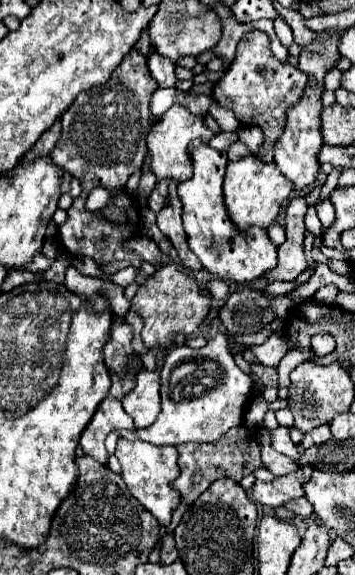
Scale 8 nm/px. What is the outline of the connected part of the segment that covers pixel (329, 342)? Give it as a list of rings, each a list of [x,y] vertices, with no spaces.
[[[329,333],[315,335],[311,339],[311,347],[313,347],[313,351],[317,351],[317,355],[327,355],[333,351],[333,337]]]

